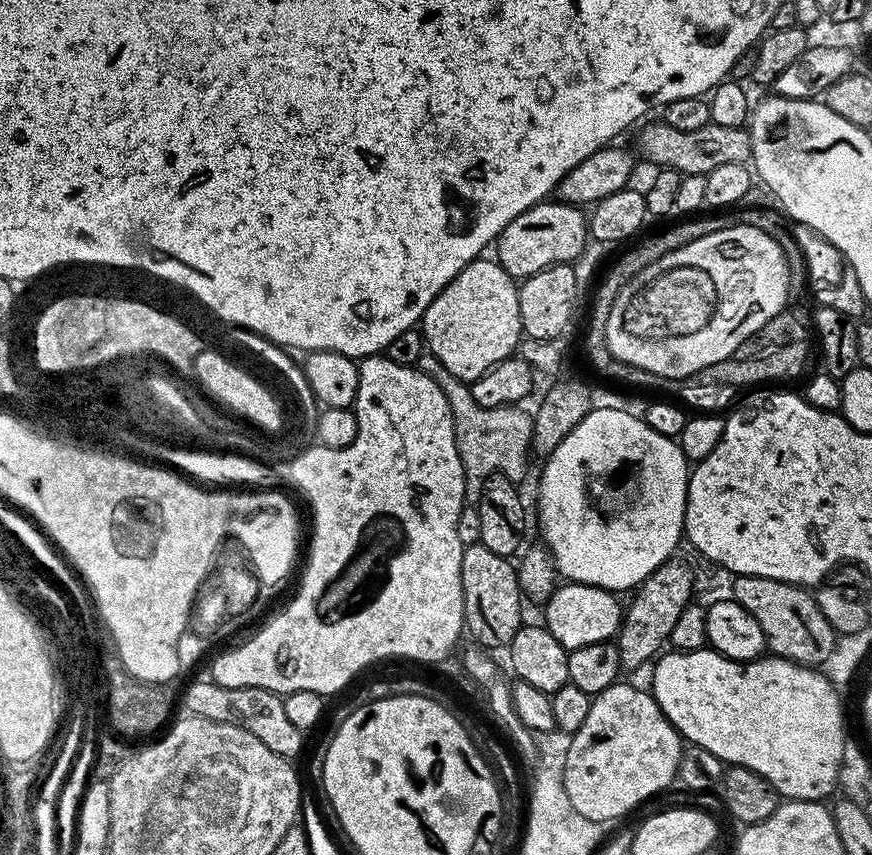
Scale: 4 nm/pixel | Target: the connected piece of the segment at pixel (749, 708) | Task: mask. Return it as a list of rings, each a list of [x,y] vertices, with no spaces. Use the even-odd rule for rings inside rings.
[[[708,646],[697,652],[665,651],[651,668],[652,697],[689,745],[704,748],[725,765],[746,766],[762,774],[781,797],[789,800],[820,802],[837,787],[846,745],[844,712],[840,709],[841,693],[822,671],[771,654],[747,662],[731,660]]]

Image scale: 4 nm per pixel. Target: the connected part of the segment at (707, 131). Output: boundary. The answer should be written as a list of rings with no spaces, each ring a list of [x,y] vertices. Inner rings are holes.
[[[704,122],[701,128],[675,128],[672,124],[645,123],[640,133],[636,136],[635,151],[645,156],[655,166],[672,169],[684,176],[707,176],[710,170],[718,170],[718,166],[731,164],[748,164],[752,159],[752,138],[744,128],[734,126],[718,126],[711,122]]]

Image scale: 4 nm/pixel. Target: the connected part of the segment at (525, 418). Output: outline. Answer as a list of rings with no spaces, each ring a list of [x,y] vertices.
[[[431,354],[420,357],[419,370],[426,374],[446,394],[450,414],[454,422],[454,438],[458,454],[462,458],[464,471],[464,499],[469,504],[477,505],[482,498],[482,486],[490,474],[501,472],[506,478],[517,482],[528,472],[528,460],[532,451],[532,417],[531,411],[523,412],[520,406],[503,406],[487,409],[480,406],[471,396],[470,387],[465,381],[454,378],[438,358]]]

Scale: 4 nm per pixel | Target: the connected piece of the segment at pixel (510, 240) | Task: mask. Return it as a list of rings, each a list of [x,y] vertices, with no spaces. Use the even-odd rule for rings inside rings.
[[[541,202],[527,208],[514,222],[501,230],[494,241],[495,259],[514,278],[538,274],[538,270],[555,264],[572,264],[584,253],[590,242],[588,222],[577,205],[555,202]]]

